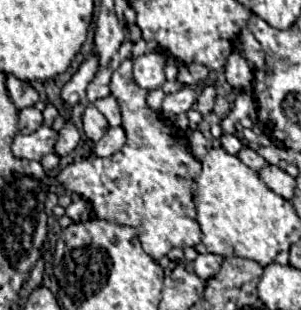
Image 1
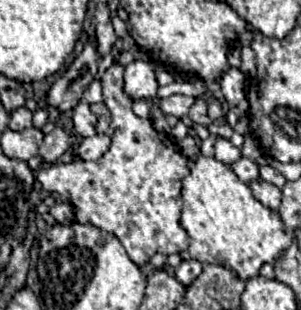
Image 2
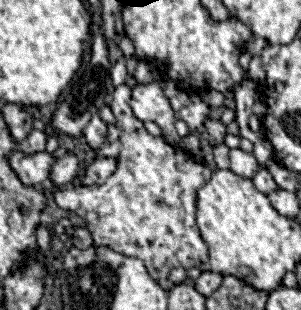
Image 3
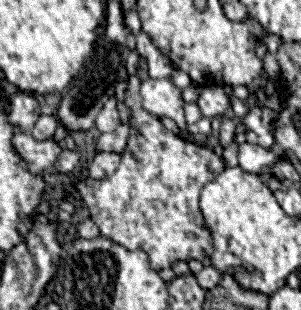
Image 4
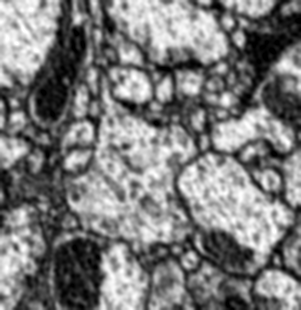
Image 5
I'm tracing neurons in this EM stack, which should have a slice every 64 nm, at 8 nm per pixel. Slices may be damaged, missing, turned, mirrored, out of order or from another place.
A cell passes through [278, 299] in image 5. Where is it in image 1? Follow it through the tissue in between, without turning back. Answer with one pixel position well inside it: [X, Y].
[283, 289]

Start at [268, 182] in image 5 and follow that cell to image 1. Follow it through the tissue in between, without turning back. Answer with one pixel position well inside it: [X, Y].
[279, 181]

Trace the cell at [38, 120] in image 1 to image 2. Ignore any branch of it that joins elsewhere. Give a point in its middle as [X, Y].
[22, 119]

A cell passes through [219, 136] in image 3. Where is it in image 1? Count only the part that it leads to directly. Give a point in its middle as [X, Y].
[208, 94]

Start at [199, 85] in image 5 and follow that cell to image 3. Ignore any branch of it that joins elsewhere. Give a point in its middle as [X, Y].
[195, 115]

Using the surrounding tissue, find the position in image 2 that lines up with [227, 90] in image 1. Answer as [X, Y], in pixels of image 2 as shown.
[219, 95]

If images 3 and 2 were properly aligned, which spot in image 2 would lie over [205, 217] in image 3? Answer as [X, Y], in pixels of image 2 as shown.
[187, 207]

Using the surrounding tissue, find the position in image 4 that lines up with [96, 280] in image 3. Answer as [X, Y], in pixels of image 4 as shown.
[99, 266]

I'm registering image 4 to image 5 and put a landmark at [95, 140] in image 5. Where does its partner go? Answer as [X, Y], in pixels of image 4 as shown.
[121, 154]

